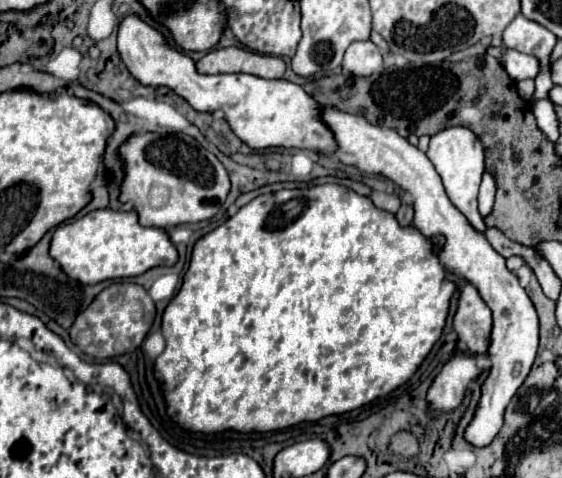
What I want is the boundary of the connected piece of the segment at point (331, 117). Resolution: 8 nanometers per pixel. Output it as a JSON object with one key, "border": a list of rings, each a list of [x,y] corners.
{"border":[[[321,105],[321,119],[337,141],[337,149],[331,153],[331,157],[339,159],[345,165],[353,165],[365,173],[379,173],[397,183],[401,189],[409,191],[411,203],[415,207],[415,227],[423,235],[443,235],[447,239],[443,249],[439,251],[443,265],[453,273],[465,277],[469,283],[473,283],[483,301],[493,311],[493,333],[489,345],[489,359],[493,367],[489,377],[485,379],[483,395],[475,411],[475,417],[465,431],[467,441],[473,443],[475,447],[489,445],[495,439],[495,433],[499,433],[503,425],[505,407],[509,405],[519,385],[523,385],[537,353],[539,319],[529,295],[519,285],[515,273],[511,273],[505,267],[505,257],[501,257],[489,245],[485,235],[473,229],[467,217],[451,203],[441,183],[441,177],[437,175],[435,167],[431,165],[425,153],[409,145],[407,139],[395,133],[393,129],[371,125],[365,117],[339,111],[337,107],[331,105]]]}

